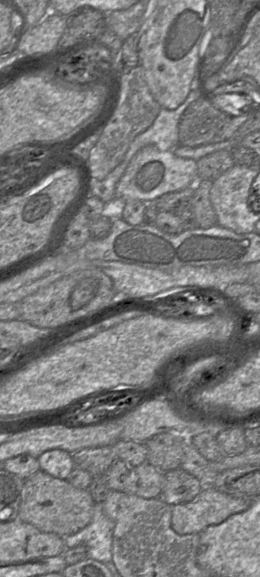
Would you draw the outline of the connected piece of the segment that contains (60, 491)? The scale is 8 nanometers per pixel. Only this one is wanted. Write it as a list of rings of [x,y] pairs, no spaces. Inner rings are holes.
[[[39,470],[24,480],[18,519],[33,525],[42,532],[67,537],[77,533],[91,522],[94,504],[96,503],[91,498],[88,489],[76,489],[65,479],[54,478]]]

